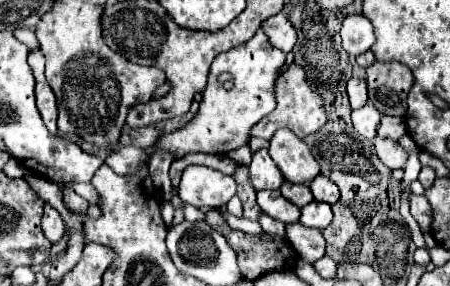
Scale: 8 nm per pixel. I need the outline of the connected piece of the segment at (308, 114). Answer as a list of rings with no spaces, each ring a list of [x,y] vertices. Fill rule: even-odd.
[[[291,63],[286,73],[277,80],[275,86],[276,108],[269,115],[265,116],[249,133],[249,137],[263,137],[269,139],[279,127],[291,129],[297,137],[305,139],[307,135],[317,133],[325,123],[327,123],[327,111],[325,111],[325,99],[311,87],[305,71],[297,65]]]

